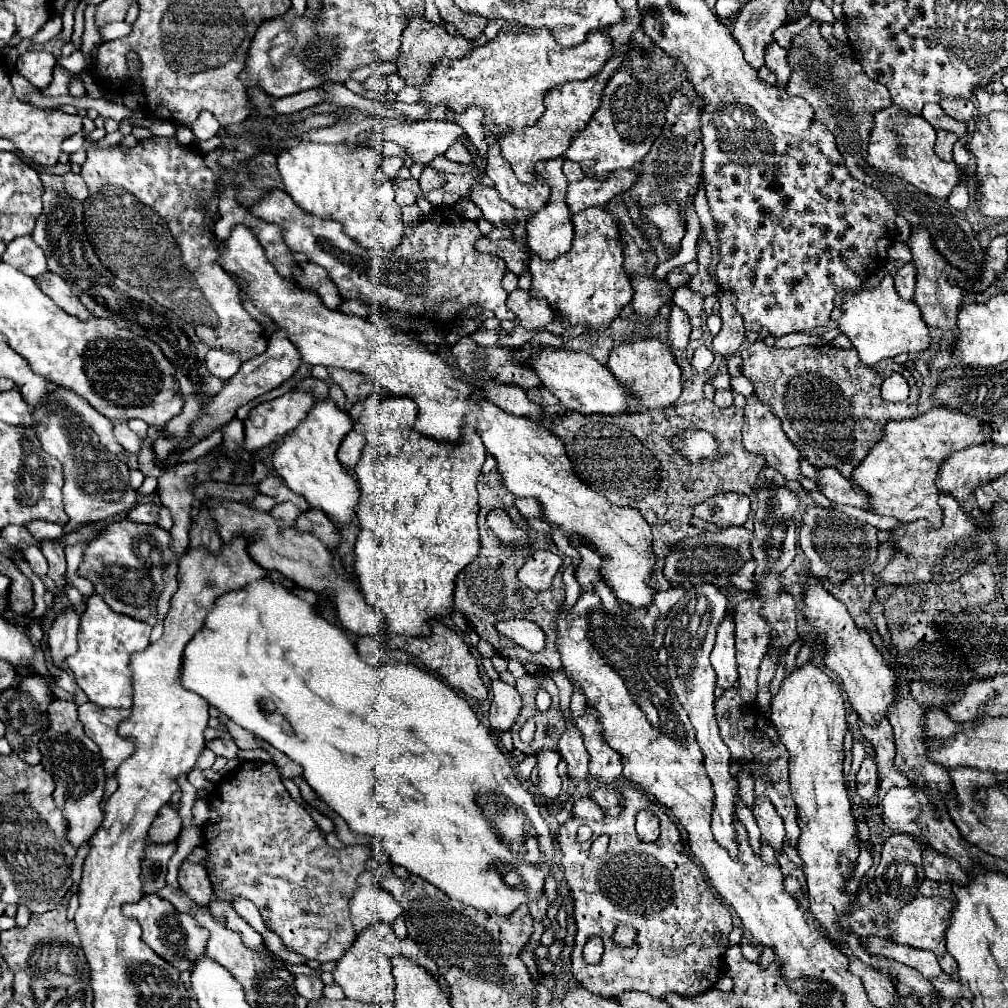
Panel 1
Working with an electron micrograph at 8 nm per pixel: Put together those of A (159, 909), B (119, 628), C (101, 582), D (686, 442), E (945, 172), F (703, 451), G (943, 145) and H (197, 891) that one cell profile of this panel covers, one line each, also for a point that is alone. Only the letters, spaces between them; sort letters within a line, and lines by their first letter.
A
B
C
D F
E
G
H

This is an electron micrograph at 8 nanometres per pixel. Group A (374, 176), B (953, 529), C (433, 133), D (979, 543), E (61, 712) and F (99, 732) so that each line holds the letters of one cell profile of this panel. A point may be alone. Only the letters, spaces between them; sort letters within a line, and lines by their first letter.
A
B D
C
E
F

